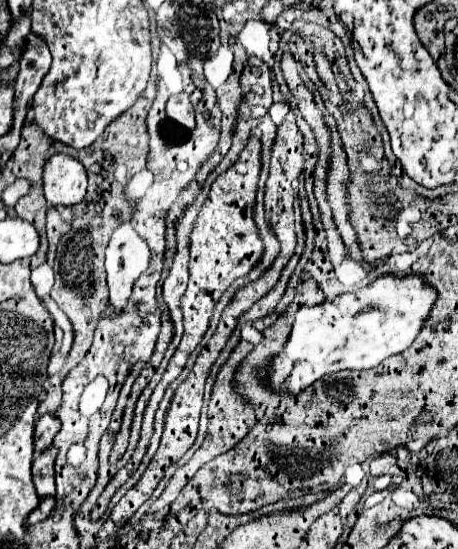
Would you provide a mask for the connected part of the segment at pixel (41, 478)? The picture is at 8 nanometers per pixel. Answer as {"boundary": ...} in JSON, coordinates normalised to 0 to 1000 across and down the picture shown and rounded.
{"boundary":[[[109,814],[96,825],[87,825],[70,843],[70,869],[83,894],[83,905],[118,905],[122,883],[118,883],[118,840],[122,840],[127,818]]]}

